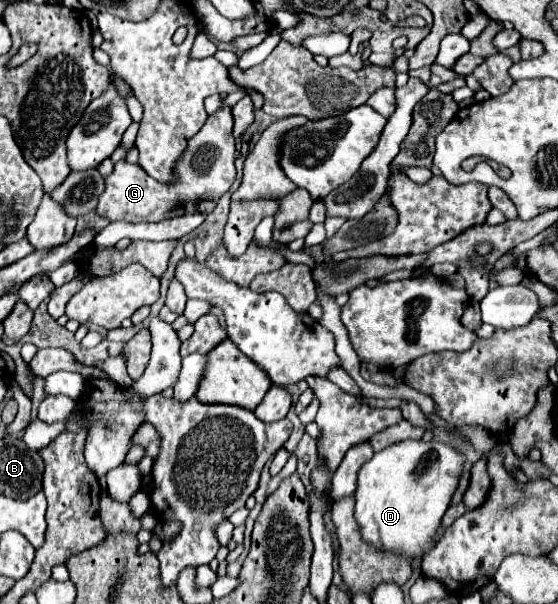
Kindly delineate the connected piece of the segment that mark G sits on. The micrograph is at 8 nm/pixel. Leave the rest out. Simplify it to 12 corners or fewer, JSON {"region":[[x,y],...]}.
{"region":[[230,108],[206,120],[172,184],[116,162],[96,214],[210,214],[236,178]]}

